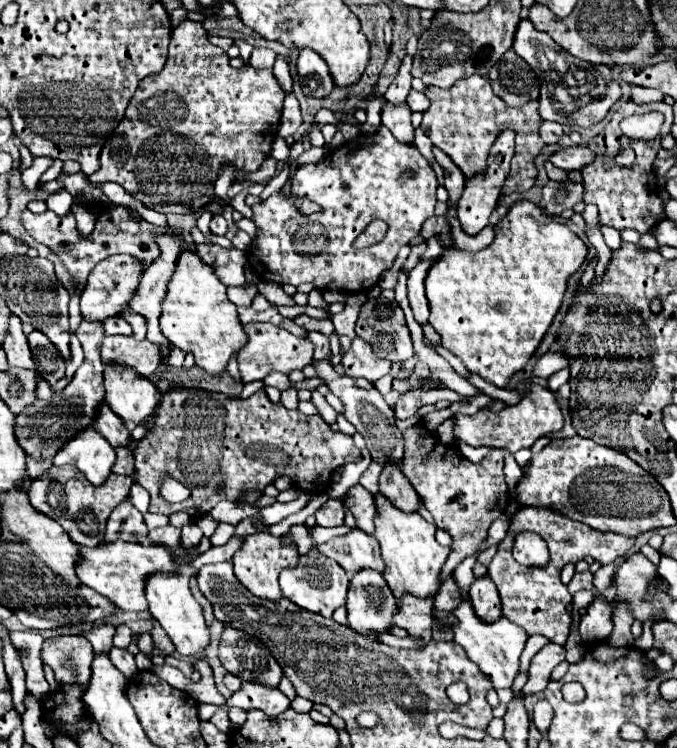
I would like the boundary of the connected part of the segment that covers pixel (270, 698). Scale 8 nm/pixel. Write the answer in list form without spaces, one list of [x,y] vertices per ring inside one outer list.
[[[242,681],[242,687],[228,699],[228,707],[256,707],[262,709],[268,717],[276,717],[290,707],[290,699],[280,689],[258,685],[258,681]]]

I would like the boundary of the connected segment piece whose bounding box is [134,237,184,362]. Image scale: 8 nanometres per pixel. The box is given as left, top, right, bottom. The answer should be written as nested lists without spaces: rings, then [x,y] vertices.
[[[160,237],[160,261],[156,261],[146,273],[142,273],[142,281],[134,293],[134,311],[142,313],[146,317],[147,335],[149,340],[156,341],[158,345],[164,345],[162,358],[164,362],[169,359],[169,341],[163,335],[159,327],[160,303],[166,293],[166,279],[170,279],[174,271],[174,263],[178,253],[182,253],[180,239],[170,239],[170,237]]]

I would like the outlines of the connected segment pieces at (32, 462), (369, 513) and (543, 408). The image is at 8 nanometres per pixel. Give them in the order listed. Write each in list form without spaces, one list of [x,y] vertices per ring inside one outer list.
[[[26,455],[26,473],[28,473],[30,479],[40,477],[50,467],[52,467],[50,459],[34,459],[32,455]]]
[[[360,483],[350,487],[344,499],[344,507],[354,515],[356,525],[366,531],[372,533],[374,531],[374,515],[376,515],[376,505],[374,505],[374,497],[370,491],[366,491]]]
[[[532,385],[530,393],[520,399],[516,405],[508,405],[502,411],[480,411],[476,415],[456,413],[454,417],[454,439],[470,447],[496,447],[516,453],[520,449],[530,449],[538,437],[550,435],[562,429],[562,413],[556,401],[556,395],[540,385]]]

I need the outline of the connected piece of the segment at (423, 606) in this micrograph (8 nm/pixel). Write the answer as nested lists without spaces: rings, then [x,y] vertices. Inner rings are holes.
[[[402,597],[402,601],[398,601],[398,611],[394,613],[394,623],[404,627],[412,637],[422,637],[424,643],[428,643],[432,635],[432,607],[434,597]]]

